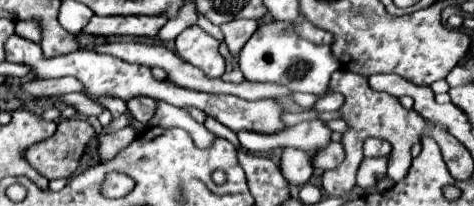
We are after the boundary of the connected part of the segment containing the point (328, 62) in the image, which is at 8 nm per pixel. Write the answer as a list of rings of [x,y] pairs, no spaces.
[[[265,22],[259,26],[239,54],[241,72],[249,82],[273,82],[287,86],[291,92],[309,92],[323,96],[329,90],[331,74],[339,70],[341,64],[337,64],[337,60],[331,56],[329,46],[319,46],[293,34],[285,34],[285,28],[289,26],[291,24],[281,22]]]

